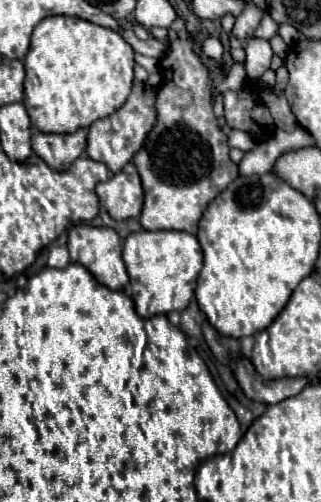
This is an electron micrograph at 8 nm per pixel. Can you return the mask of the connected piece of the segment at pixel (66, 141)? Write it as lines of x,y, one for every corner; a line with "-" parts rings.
79,129
69,135
51,135
37,131
33,135
33,151
55,171
65,171
69,165
85,153
87,129

